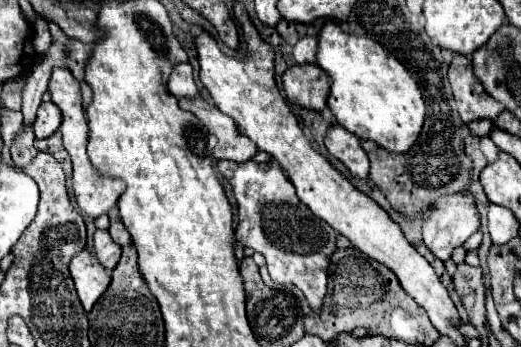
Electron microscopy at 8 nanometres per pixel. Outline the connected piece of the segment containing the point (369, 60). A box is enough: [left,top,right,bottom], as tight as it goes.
[317,20,425,152]

